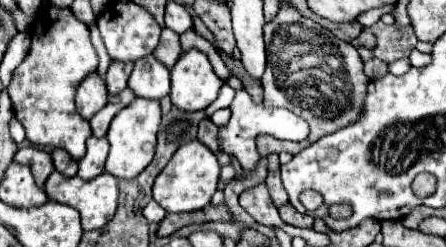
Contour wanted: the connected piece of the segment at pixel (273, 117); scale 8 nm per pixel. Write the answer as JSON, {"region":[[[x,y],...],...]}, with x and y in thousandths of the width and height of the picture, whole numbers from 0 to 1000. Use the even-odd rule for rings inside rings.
{"region":[[[547,360],[529,368],[525,409],[516,425],[516,449],[520,449],[520,474],[516,474],[511,506],[498,514],[493,538],[489,538],[493,547],[493,595],[511,628],[525,628],[547,684],[565,684],[570,660],[578,660],[578,644],[583,644],[583,628],[574,611],[574,587],[570,587],[574,547],[583,547],[583,538],[619,538],[619,547],[637,547],[637,563],[650,563],[650,571],[682,571],[691,555],[691,498],[682,482],[673,482],[668,466],[659,466],[646,441],[574,425]]]}

